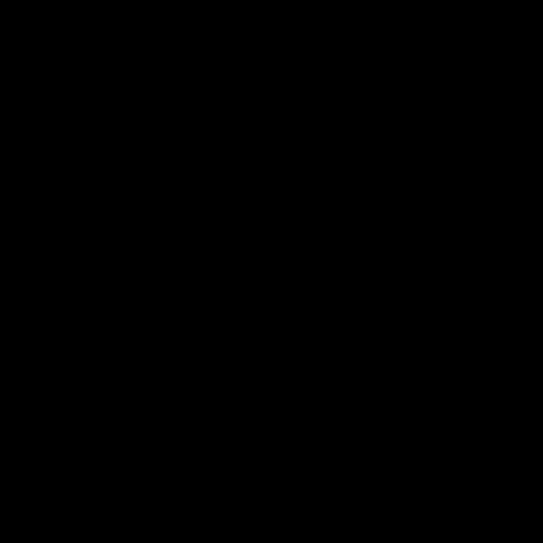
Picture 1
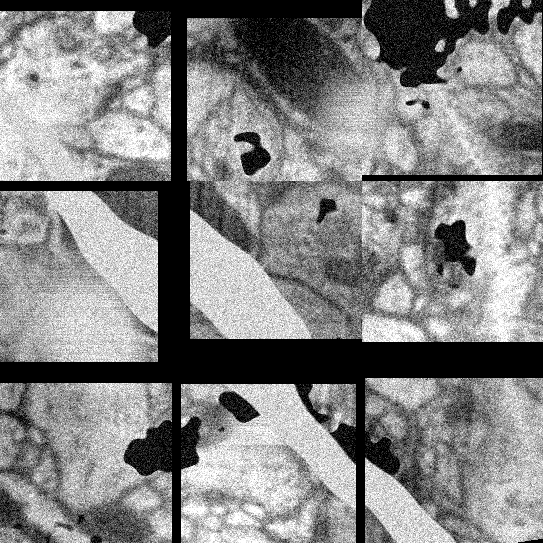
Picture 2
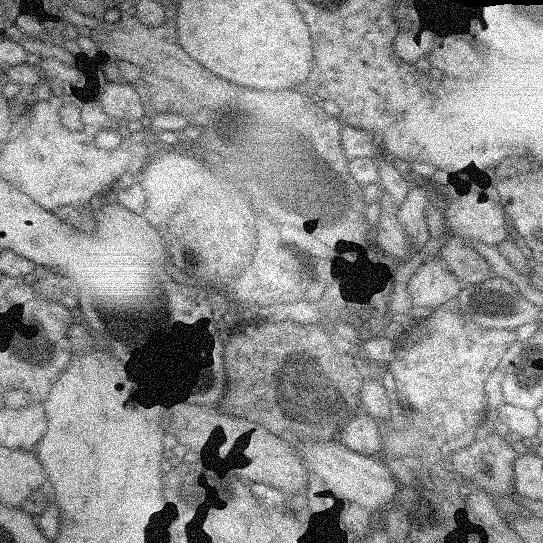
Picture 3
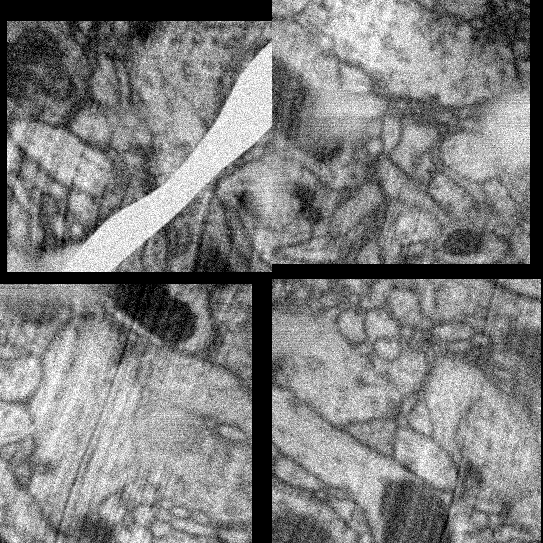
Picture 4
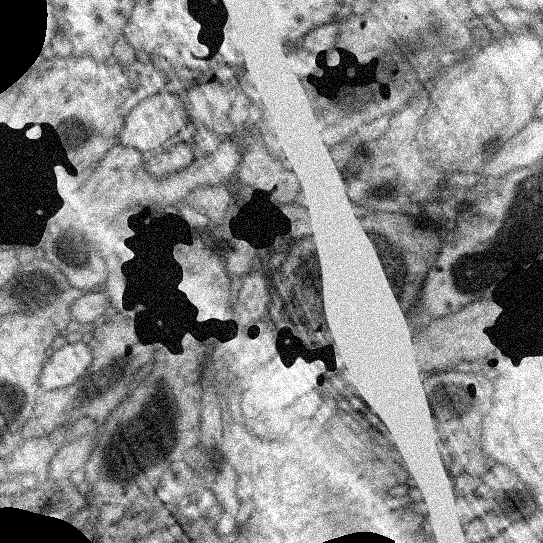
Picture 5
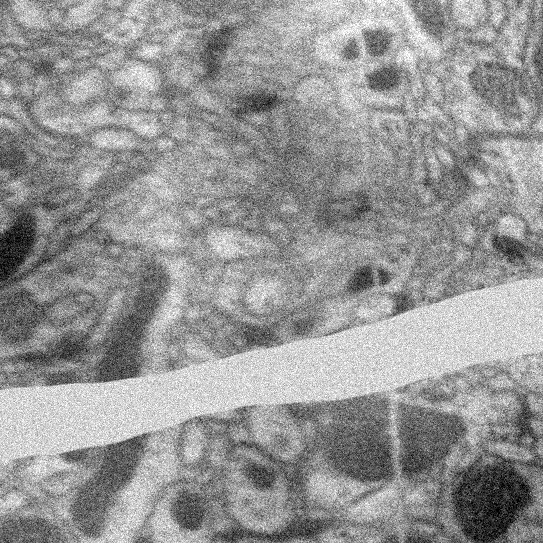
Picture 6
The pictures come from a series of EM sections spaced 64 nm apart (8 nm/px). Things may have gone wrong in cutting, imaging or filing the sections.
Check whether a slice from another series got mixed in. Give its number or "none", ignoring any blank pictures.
6

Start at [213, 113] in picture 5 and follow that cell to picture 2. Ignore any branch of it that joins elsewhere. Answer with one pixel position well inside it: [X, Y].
[431, 129]

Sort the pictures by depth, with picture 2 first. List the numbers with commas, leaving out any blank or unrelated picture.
2, 3, 4, 5

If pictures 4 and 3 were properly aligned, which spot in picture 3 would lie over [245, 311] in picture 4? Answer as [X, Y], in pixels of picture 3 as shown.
[266, 359]

